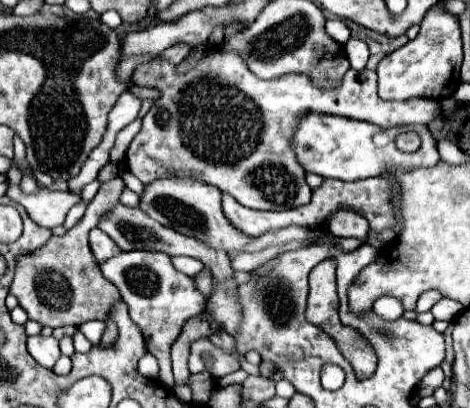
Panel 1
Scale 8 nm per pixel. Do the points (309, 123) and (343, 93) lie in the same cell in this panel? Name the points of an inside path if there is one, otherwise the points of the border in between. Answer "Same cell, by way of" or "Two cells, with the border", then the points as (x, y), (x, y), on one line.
Two cells, with the border (306, 174), (296, 160), (290, 144), (298, 118), (302, 114), (317, 112), (340, 115), (351, 119), (368, 121), (382, 128), (417, 124)

